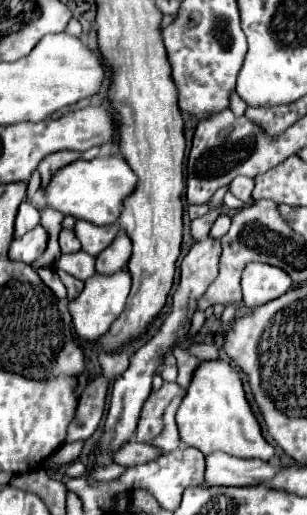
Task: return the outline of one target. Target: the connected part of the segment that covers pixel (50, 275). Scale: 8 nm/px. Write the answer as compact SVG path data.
M48 266L48 268L36 268L36 272L38 272L38 276L42 278L42 282L44 282L58 298L66 298L66 288L64 288L64 284L60 282L60 278L58 278L58 274L56 274L56 270L54 270L52 266Z

